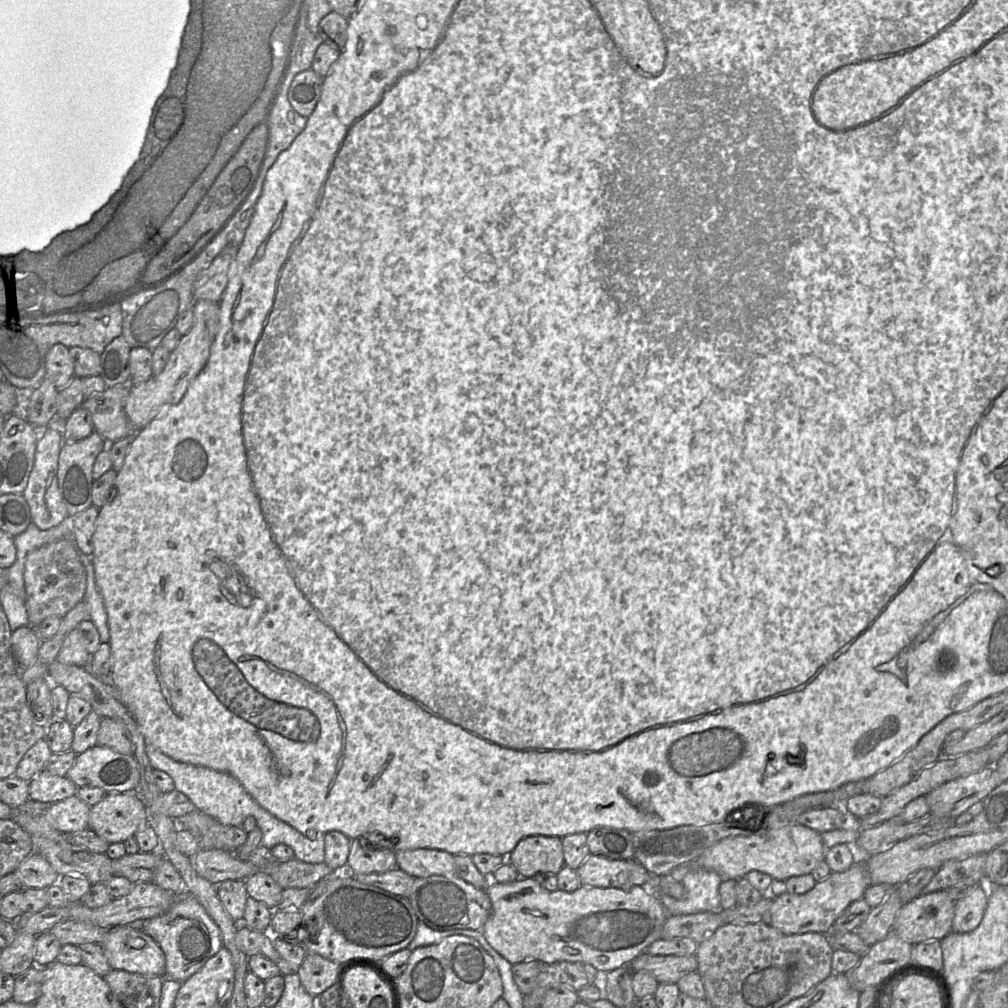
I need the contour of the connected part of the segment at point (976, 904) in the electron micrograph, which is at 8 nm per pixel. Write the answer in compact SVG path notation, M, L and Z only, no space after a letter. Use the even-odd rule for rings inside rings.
M988 885L970 888L965 897L955 902L952 932L973 931L982 921L988 901Z

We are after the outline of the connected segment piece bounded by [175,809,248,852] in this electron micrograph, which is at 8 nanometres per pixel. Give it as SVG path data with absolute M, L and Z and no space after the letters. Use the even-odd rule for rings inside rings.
M198 809L175 821L179 829L194 836L201 850L234 852L245 843L248 836L242 827L223 825Z

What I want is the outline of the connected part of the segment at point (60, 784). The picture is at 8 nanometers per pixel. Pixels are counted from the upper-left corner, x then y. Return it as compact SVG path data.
M42 770L29 782L29 798L43 803L55 803L77 794L78 787L66 776L52 775Z

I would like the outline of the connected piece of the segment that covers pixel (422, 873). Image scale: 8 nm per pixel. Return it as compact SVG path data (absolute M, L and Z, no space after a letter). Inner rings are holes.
M420 848L395 852L397 868L414 878L455 875L454 855L437 849Z

